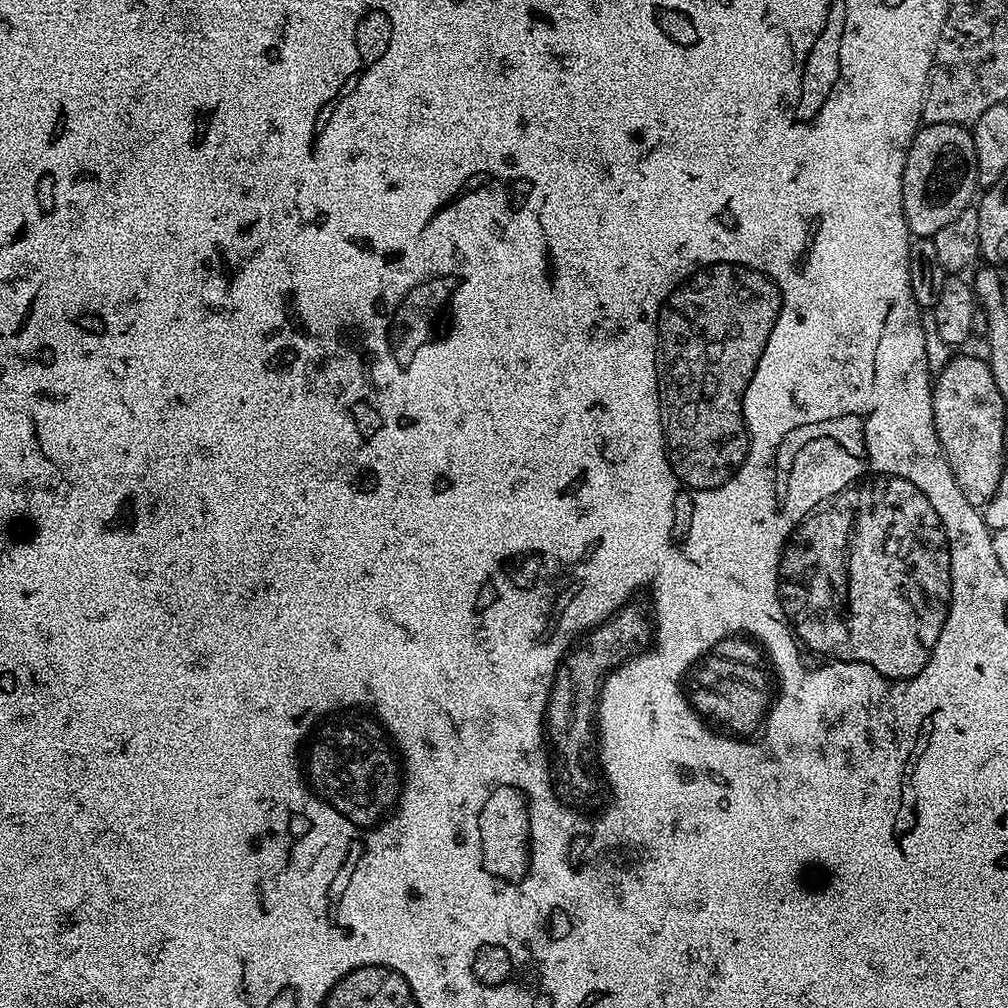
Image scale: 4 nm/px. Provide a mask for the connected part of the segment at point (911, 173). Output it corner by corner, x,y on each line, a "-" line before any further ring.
924,124
912,140
904,167
902,198
909,233
916,238
938,234
942,226
954,222
962,210
970,207
977,192
971,131
959,124

